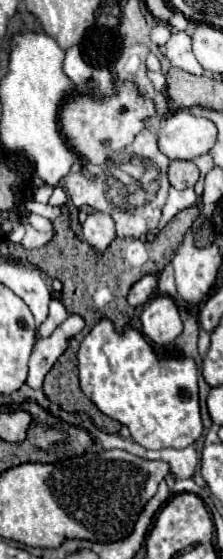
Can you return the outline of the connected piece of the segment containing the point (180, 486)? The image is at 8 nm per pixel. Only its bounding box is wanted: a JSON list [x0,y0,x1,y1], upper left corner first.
[172,479,202,493]

